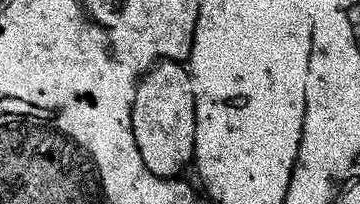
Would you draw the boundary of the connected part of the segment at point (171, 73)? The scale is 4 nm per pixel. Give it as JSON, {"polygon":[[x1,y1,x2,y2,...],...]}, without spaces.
{"polygon":[[171,58,161,59,140,78,132,103,132,131,136,152,142,154,146,170,165,178,176,178,184,167,193,163,196,103,192,77,183,63]]}

